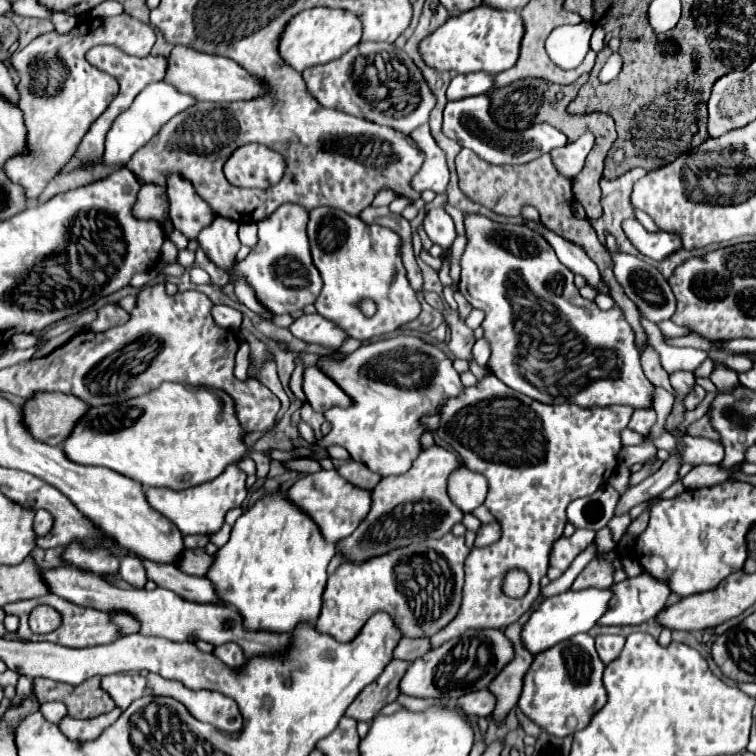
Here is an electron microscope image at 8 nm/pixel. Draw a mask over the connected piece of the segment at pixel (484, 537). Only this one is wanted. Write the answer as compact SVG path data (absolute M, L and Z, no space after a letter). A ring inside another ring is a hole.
M490 522L490 524L482 524L480 530L476 532L476 542L474 546L476 548L482 548L482 546L490 546L494 542L498 542L501 537L501 526L498 522Z

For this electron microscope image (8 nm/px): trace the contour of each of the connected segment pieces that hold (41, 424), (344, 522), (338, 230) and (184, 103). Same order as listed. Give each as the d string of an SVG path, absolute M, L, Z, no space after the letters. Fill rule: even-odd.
M38 394L32 400L26 400L24 410L24 424L28 426L30 434L36 440L42 440L46 444L62 444L68 438L68 432L72 432L72 428L76 426L76 420L80 420L86 412L88 412L88 404L84 400L80 400L78 396L72 394Z
M320 470L316 474L308 474L300 478L286 492L286 496L296 506L300 506L306 514L310 514L312 520L316 520L324 538L332 544L338 544L340 540L344 540L344 536L350 536L358 528L360 520L364 520L364 516L370 512L372 506L372 492L346 482L336 470Z
M314 208L310 212L308 238L314 266L324 280L324 288L314 306L320 316L344 328L350 338L370 340L390 334L420 314L420 302L406 278L400 256L402 238L396 232L378 224L366 224L358 216L342 210ZM360 300L372 300L378 312L366 318L358 310Z
M154 82L154 84L148 84L138 96L136 100L132 102L130 108L126 108L124 112L120 112L116 116L116 120L112 122L108 134L106 134L106 152L104 152L104 162L106 164L120 164L124 166L132 154L144 146L172 116L176 116L178 112L190 108L196 104L196 98L188 96L188 94L182 94L178 92L172 84L168 82Z

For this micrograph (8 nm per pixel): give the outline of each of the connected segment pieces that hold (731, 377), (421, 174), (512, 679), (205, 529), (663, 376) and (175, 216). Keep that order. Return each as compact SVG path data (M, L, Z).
M716 364L716 370L712 372L712 376L710 376L710 380L716 384L716 388L720 390L720 392L734 392L736 388L738 388L738 376L736 376L736 372L732 372L732 370L728 370L728 368L724 368L724 366L720 366L720 364Z
M428 124L416 128L410 136L418 142L418 148L426 156L422 168L412 178L412 188L418 190L418 192L432 190L436 194L444 194L446 186L448 186L448 180L450 180L450 172L448 172L448 166L446 166L444 150L434 142Z
M526 612L516 624L512 624L512 628L506 628L506 636L512 640L516 656L512 660L512 664L506 664L506 668L492 680L490 684L490 692L494 692L494 696L498 698L496 710L492 712L492 720L502 722L504 716L510 712L512 706L516 706L518 698L520 698L520 688L522 688L522 678L524 672L530 668L534 656L524 648L524 642L520 640L520 628L524 628L524 620L530 616L532 612Z
M228 466L218 478L214 478L208 484L200 484L196 488L186 488L180 492L172 492L170 488L148 488L146 500L150 508L166 516L176 528L188 536L188 534L204 534L210 536L218 532L224 524L224 516L230 508L238 508L242 500L246 498L246 474L236 466Z
M462 148L460 154L456 156L456 170L458 170L458 178L460 178L460 190L474 202L498 212L498 214L504 214L504 216L520 216L522 214L522 208L528 204L528 206L534 206L538 212L540 212L540 218L542 218L542 224L546 228L552 228L552 232L556 232L558 236L564 236L568 238L572 244L578 244L582 246L588 256L594 260L594 264L600 268L600 274L604 278L604 282L608 284L610 292L612 292L612 298L614 302L622 308L624 312L624 318L628 318L628 324L632 326L634 334L636 334L636 344L644 348L642 352L642 368L644 368L644 374L646 378L654 384L654 386L660 386L660 388L666 388L668 392L672 392L674 397L676 396L674 388L670 388L670 380L668 380L668 374L666 370L662 368L660 360L658 360L658 352L654 352L648 344L646 344L646 334L640 326L640 312L636 308L636 304L624 294L624 288L620 288L618 280L614 278L612 274L612 258L608 254L608 250L598 242L596 238L596 232L592 230L592 226L588 222L582 222L582 220L576 220L572 216L572 202L574 202L574 192L572 192L572 178L566 178L566 176L560 176L560 172L556 172L556 166L552 164L552 158L550 154L544 154L540 156L538 160L532 160L528 164L520 164L520 166L494 166L494 164L488 164L484 160L480 160L472 150L468 148Z
M170 174L166 178L166 192L174 228L186 238L196 238L198 232L212 222L212 208L198 196L192 182L180 174Z

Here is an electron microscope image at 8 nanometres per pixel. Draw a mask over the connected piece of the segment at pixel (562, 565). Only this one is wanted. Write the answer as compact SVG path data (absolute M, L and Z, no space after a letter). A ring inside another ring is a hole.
M576 530L572 538L562 536L560 540L556 540L548 562L548 578L550 580L560 578L566 572L566 568L572 564L572 560L592 542L594 542L594 534L586 534L586 530Z

